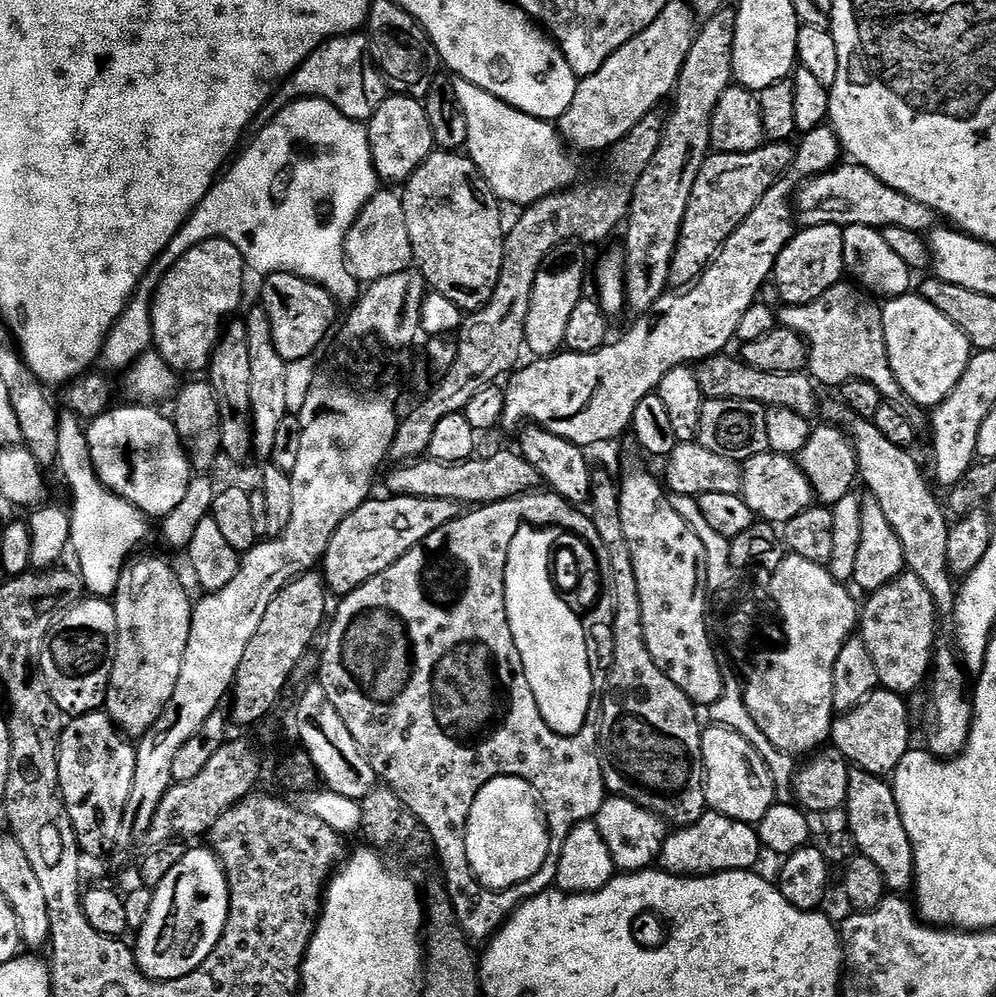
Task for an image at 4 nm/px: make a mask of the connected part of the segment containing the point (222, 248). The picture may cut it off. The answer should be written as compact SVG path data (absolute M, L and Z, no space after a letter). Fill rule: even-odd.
M204 240L185 252L172 269L165 271L152 297L152 343L176 374L207 369L226 321L239 313L246 273L242 254L225 240Z

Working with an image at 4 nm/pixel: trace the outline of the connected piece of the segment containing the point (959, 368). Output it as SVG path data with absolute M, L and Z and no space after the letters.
M919 294L891 297L883 305L883 309L886 350L888 351L888 361L894 370L894 378L898 382L898 386L902 386L904 395L913 404L921 409L931 410L952 393L954 386L958 386L968 361L974 355L972 343L966 338L966 334L962 334L962 330L958 330L958 326L954 326L954 322L950 322L950 318L946 318L946 314L942 314L937 308L930 306L930 302L926 302Z

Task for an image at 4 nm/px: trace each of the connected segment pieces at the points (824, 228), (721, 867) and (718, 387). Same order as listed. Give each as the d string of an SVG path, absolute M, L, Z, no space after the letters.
M823 224L813 228L804 226L796 237L778 254L774 273L774 287L779 299L785 305L805 304L826 294L835 284L841 283L845 275L844 229L833 224Z
M705 811L702 818L693 824L685 824L669 831L664 837L664 845L660 851L659 863L663 871L672 873L673 876L717 876L719 872L742 872L755 869L760 860L762 845L757 829L751 824L743 824L723 816L721 812Z
M721 354L711 356L708 360L701 360L695 365L694 371L698 378L698 386L704 391L705 397L710 400L749 400L750 402L758 402L764 405L765 409L769 408L785 408L786 410L794 410L798 414L809 418L815 417L818 412L818 404L816 408L816 391L817 385L814 383L811 375L805 374L803 371L798 372L762 372L754 370L748 364L736 360L729 354Z

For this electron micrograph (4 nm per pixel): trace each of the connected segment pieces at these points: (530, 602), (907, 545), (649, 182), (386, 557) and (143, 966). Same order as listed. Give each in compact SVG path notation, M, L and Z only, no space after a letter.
M544 532L514 534L514 542L510 542L506 558L506 614L514 646L526 670L526 682L532 691L532 700L538 702L538 710L546 726L550 726L550 730L559 736L573 736L589 723L588 711L592 708L592 691L596 688L592 681L592 660L588 657L590 637L580 632L580 624L572 620L572 612L568 612L568 608L564 608L564 604L552 596L552 584L548 584L548 564L544 564L544 556L548 556L548 536L544 536Z
M833 402L825 408L823 405L822 412L832 419L829 421L833 425L843 428L854 441L862 480L868 483L868 488L872 491L869 493L880 503L886 514L886 522L894 526L894 534L898 534L898 542L902 542L907 571L917 575L926 590L933 594L948 591L951 593L954 577L946 562L946 538L950 520L944 517L945 505L936 501L936 496L932 493L933 485L930 480L928 485L923 470L916 464L908 464L904 457L907 456L905 449L891 444L882 434L882 430L878 430L875 422L864 420L846 405Z
M725 10L707 17L699 25L696 40L690 48L690 54L686 58L686 62L680 71L680 77L676 83L676 91L674 99L671 101L672 113L666 116L664 131L660 137L660 145L654 154L654 158L650 158L650 166L646 166L646 170L642 170L642 178L638 178L636 188L632 191L632 207L628 209L626 217L626 229L628 228L628 237L624 240L624 252L622 251L623 259L626 261L626 304L629 309L633 308L636 314L647 314L652 311L652 305L658 303L661 296L669 291L668 275L670 274L670 262L676 253L676 243L680 237L682 230L682 222L686 218L686 206L690 206L690 194L694 190L694 182L698 182L698 174L702 170L702 166L707 162L712 147L712 119L714 118L714 110L718 106L718 102L722 98L722 94L726 94L726 90L733 87L734 77L732 75L732 55L734 54L734 30L736 29L736 13L732 10Z
M391 494L385 497L385 500L365 500L354 514L346 517L338 530L334 530L334 538L330 538L322 561L322 575L329 593L337 592L340 598L349 596L358 586L394 566L407 552L431 541L442 526L462 515L461 505L454 500Z
M189 847L152 893L150 914L134 943L136 964L151 980L189 976L218 946L228 926L228 879L211 847Z

